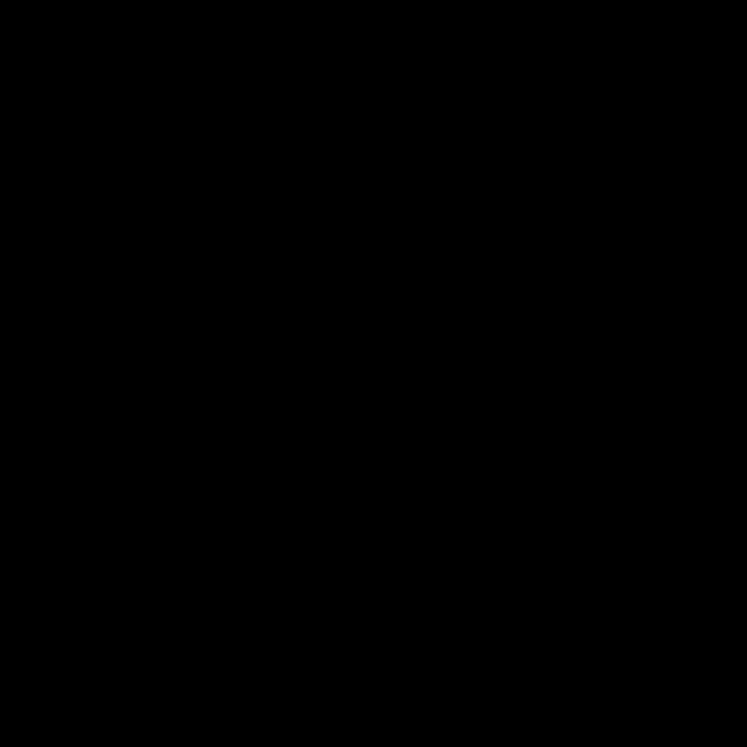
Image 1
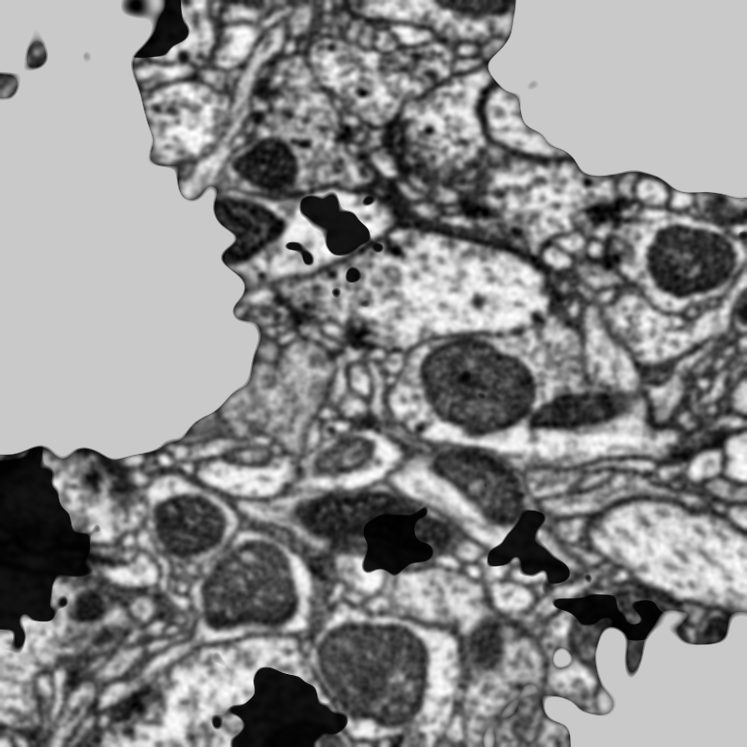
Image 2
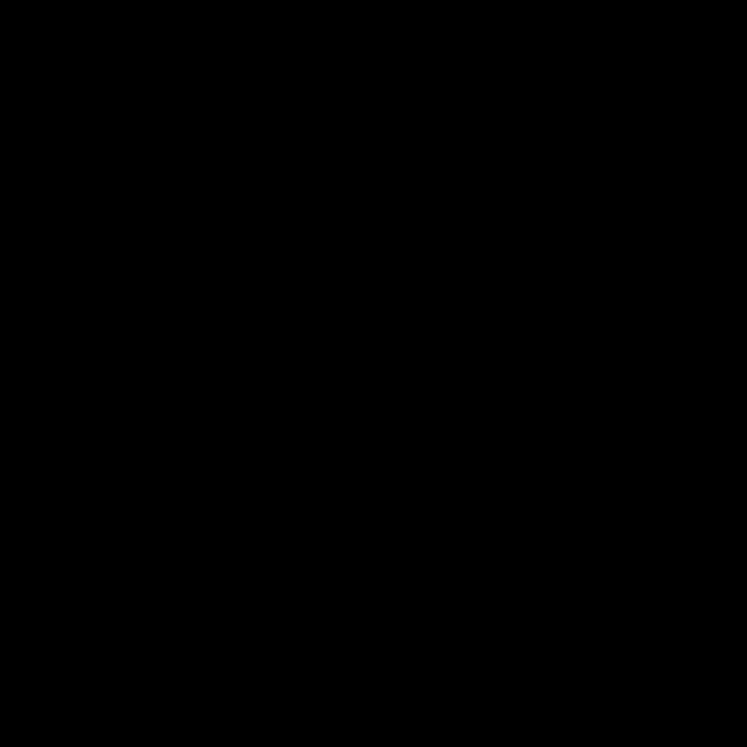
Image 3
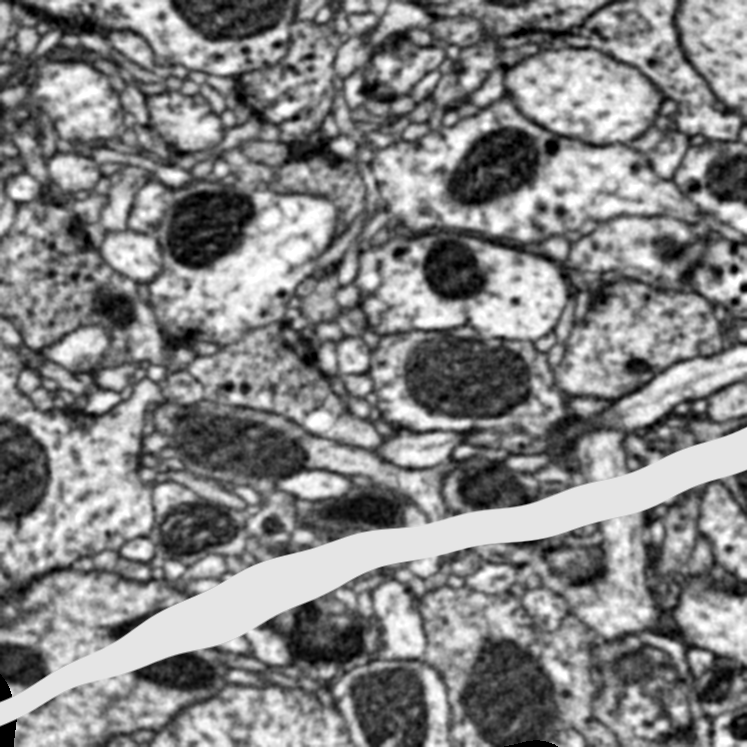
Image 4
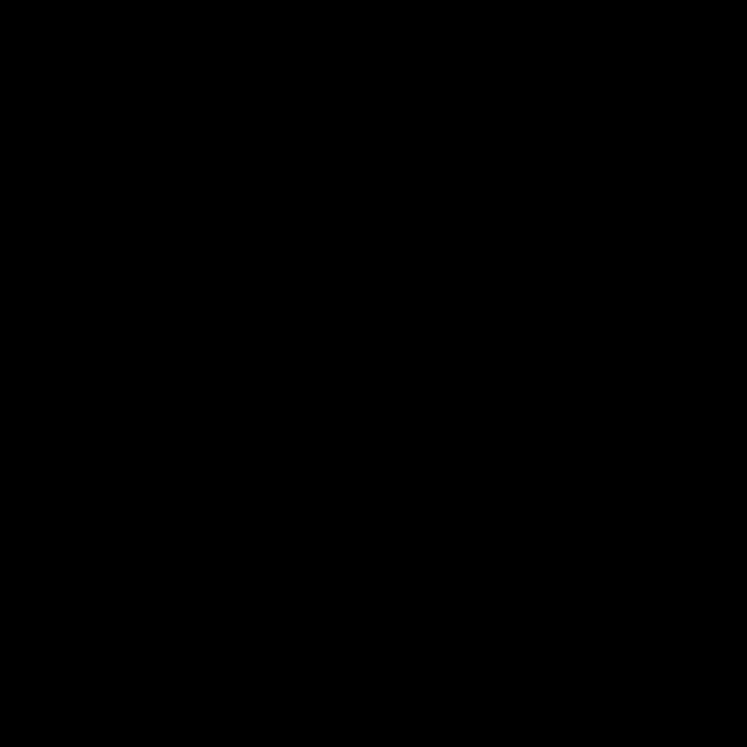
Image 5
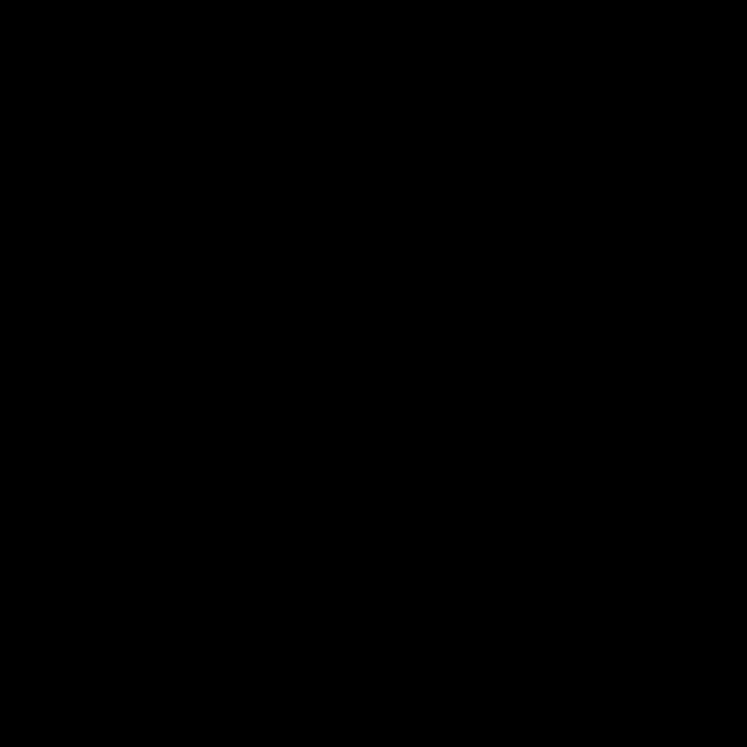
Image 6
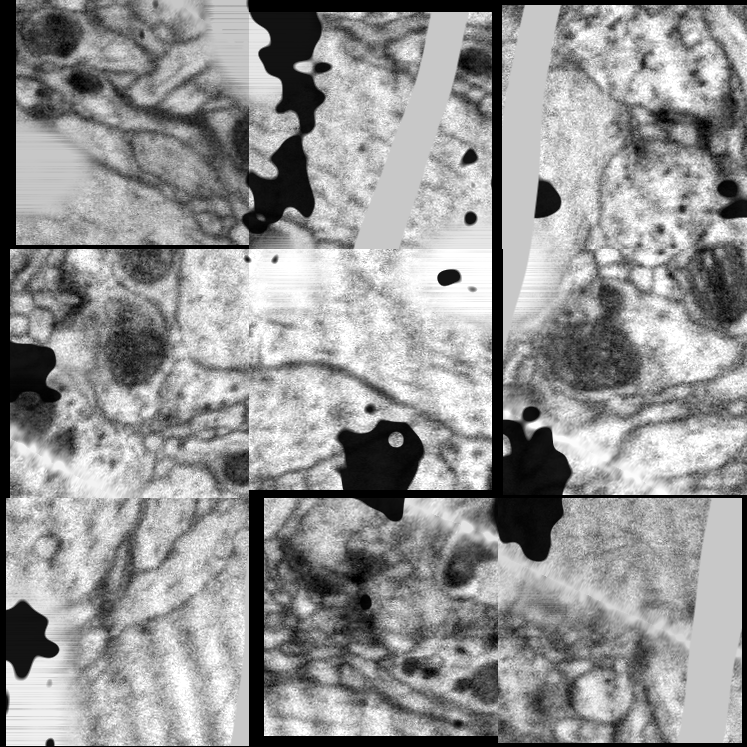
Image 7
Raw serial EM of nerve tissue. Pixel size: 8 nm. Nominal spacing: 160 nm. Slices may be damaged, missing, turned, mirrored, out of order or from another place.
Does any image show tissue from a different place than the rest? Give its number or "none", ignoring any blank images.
7

